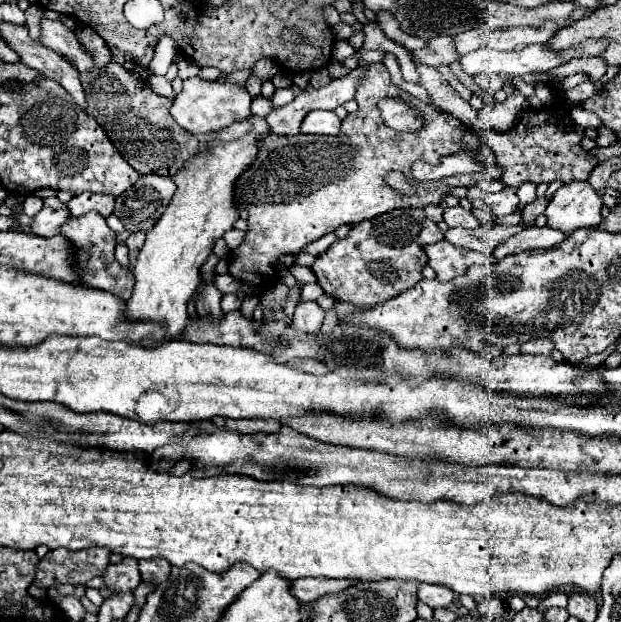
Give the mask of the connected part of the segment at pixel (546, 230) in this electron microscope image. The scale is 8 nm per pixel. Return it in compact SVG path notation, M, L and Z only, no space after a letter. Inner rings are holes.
M526 227L522 233L502 241L502 245L498 249L494 249L492 257L496 261L500 261L502 257L506 257L510 253L522 253L522 251L530 251L530 249L536 249L536 247L548 249L548 247L558 245L564 239L566 239L564 233L550 229L550 227Z

